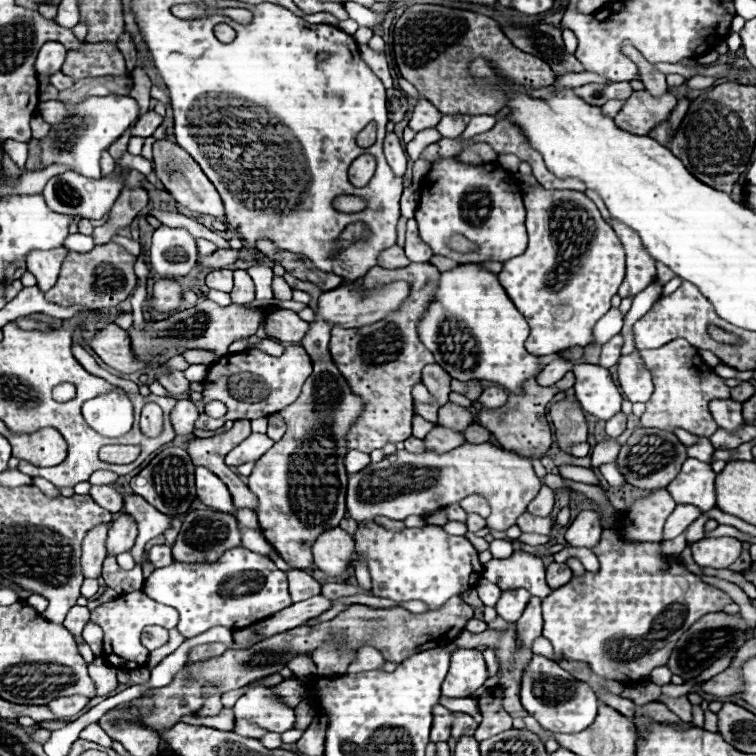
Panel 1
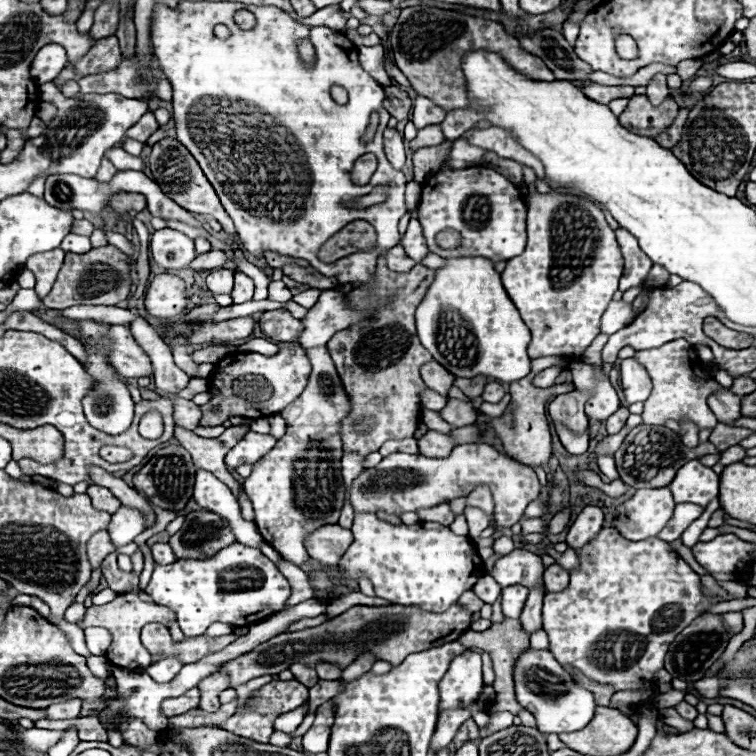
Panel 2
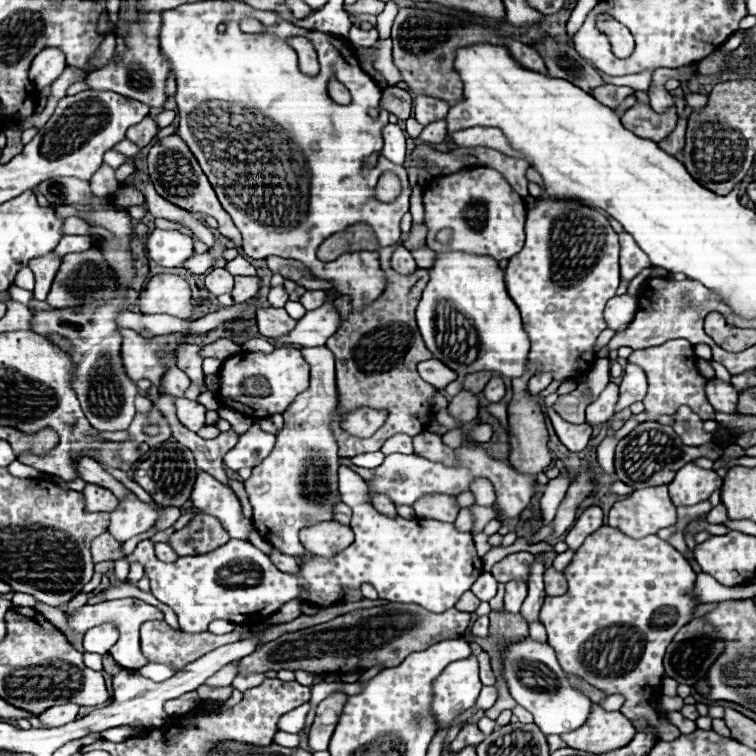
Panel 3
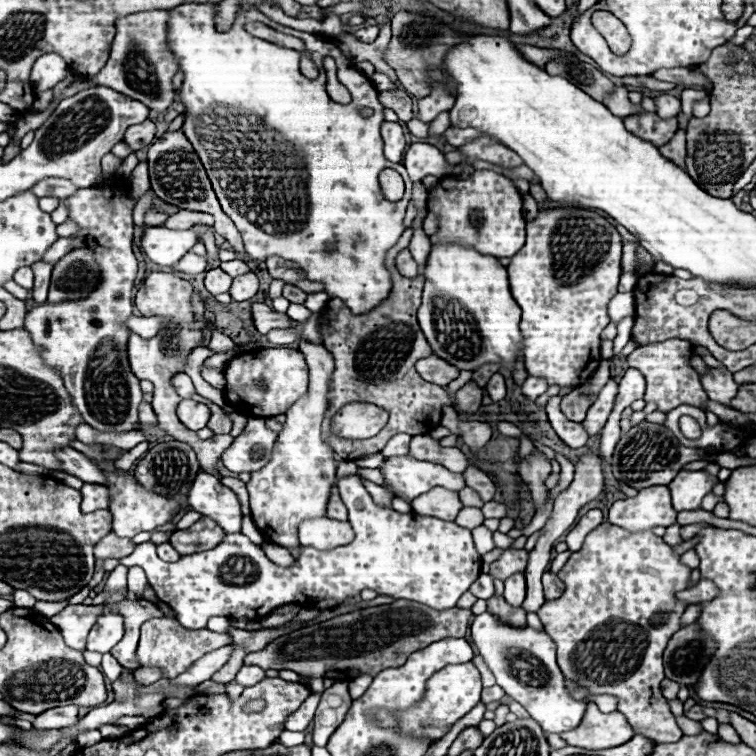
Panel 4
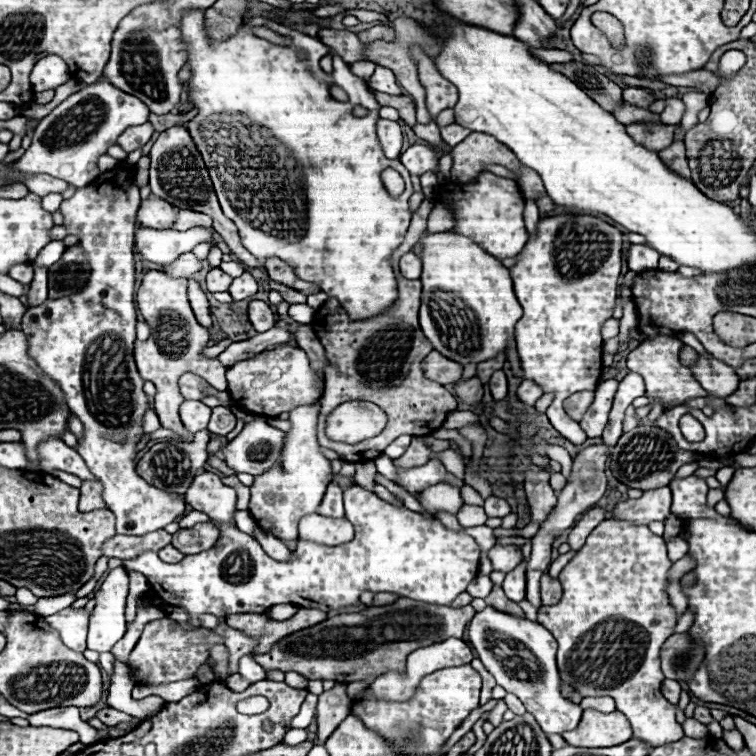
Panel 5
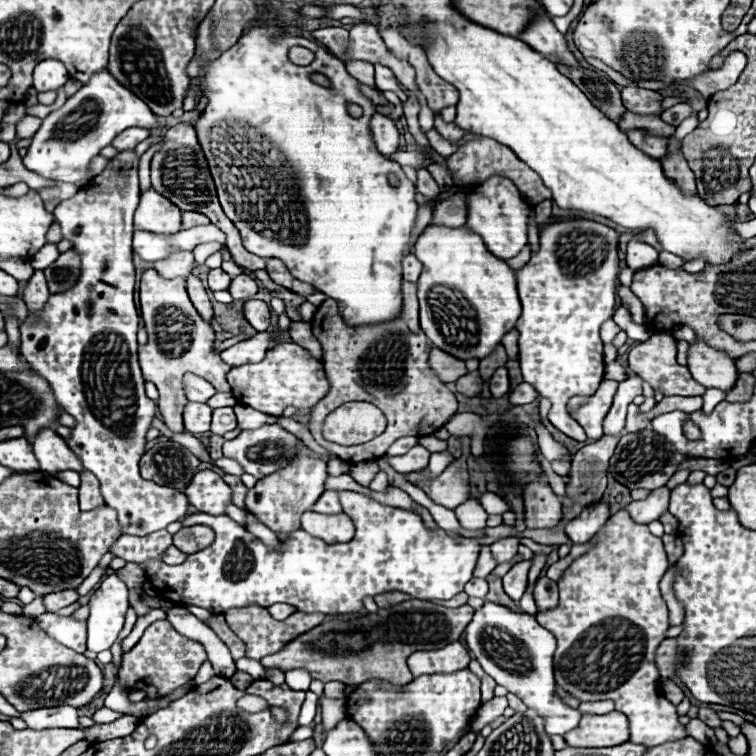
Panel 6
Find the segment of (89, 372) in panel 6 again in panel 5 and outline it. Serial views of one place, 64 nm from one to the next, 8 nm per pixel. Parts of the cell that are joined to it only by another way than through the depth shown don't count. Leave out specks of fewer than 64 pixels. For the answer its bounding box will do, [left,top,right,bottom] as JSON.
[20,162,184,536]

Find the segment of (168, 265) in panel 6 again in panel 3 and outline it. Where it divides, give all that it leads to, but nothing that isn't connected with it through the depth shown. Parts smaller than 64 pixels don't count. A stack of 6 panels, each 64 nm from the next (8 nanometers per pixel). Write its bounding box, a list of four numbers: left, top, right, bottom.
[184,252,216,274]

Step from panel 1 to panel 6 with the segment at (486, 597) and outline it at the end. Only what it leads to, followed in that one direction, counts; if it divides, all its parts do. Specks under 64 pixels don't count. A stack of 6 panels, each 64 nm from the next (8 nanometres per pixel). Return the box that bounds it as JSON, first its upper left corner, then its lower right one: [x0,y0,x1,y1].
[464,578,488,598]

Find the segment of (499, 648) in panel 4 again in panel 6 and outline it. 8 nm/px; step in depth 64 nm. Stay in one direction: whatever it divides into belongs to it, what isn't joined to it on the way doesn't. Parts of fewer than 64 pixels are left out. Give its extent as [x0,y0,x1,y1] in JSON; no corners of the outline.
[466,602,580,734]

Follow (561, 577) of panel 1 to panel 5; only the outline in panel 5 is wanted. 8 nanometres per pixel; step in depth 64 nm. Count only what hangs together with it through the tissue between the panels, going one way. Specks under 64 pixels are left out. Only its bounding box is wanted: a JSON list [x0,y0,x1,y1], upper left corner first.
[540,574,562,604]

